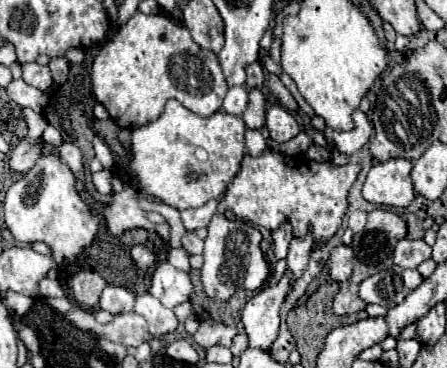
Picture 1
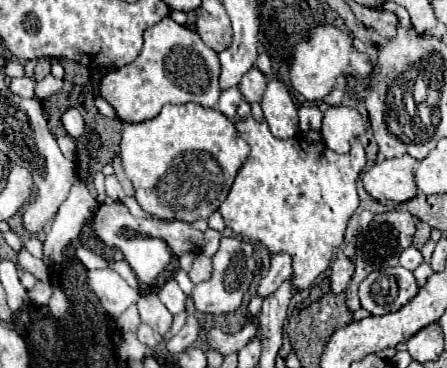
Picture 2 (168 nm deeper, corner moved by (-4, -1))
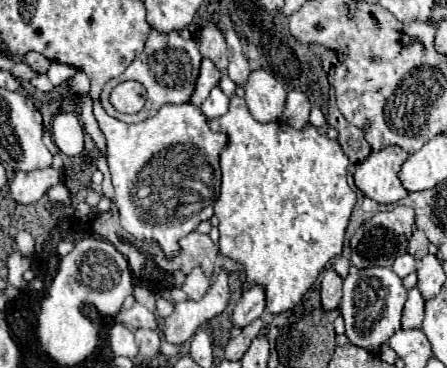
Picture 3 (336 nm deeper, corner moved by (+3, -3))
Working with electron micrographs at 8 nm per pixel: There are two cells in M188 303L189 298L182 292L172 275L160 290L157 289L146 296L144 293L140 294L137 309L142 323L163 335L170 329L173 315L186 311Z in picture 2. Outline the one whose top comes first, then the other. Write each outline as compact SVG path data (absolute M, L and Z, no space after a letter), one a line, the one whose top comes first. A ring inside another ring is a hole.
M174 275L170 276L170 280L160 290L157 289L156 293L160 301L162 301L162 304L166 306L171 314L176 315L186 311L189 298L187 298L186 294L178 286Z
M153 291L152 294L146 294L146 296L144 293L140 294L137 309L144 325L152 327L161 335L170 329L173 314L162 304L156 291Z

